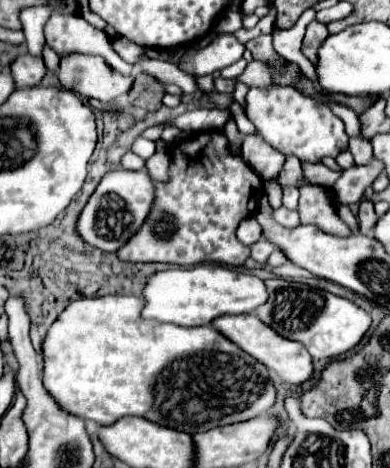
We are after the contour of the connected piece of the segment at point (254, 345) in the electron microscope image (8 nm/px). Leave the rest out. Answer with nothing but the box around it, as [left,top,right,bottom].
[213,314,317,384]

